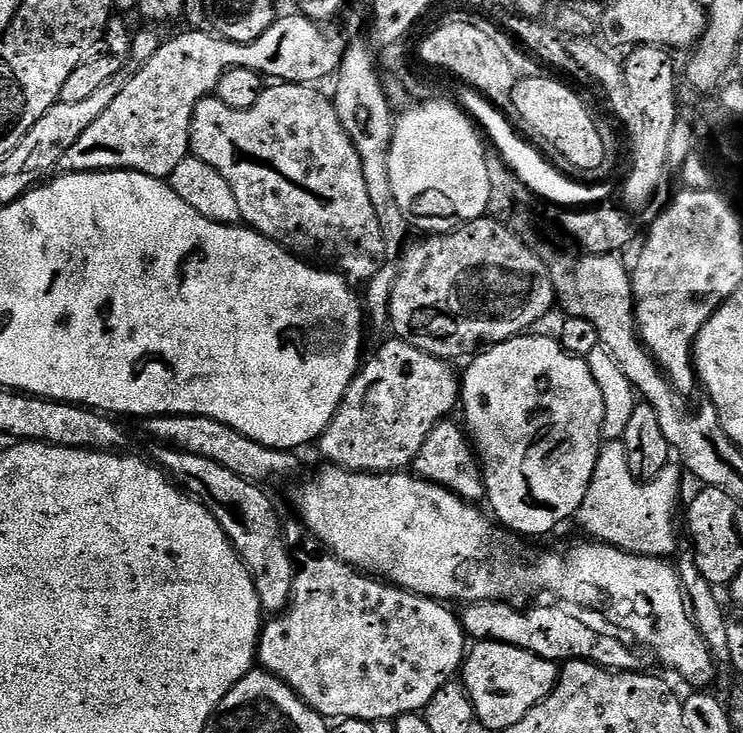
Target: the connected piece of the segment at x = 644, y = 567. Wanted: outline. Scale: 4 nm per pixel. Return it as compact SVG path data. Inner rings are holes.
M587 542L578 544L570 549L565 556L555 556L548 552L540 556L528 568L528 584L532 588L545 588L548 592L557 592L569 605L585 604L588 608L596 608L604 604L608 616L616 620L616 624L624 632L629 632L644 648L649 648L662 663L674 671L696 690L704 690L708 683L716 676L718 665L712 658L712 651L706 646L702 634L697 630L692 621L690 605L685 597L684 588L680 585L680 573L672 568L667 559L658 557L638 556L625 552L614 545L601 542Z

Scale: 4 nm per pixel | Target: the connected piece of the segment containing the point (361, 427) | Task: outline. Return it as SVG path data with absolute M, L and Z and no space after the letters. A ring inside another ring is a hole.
M391 338L372 357L363 361L362 367L356 373L356 377L350 382L350 386L346 390L346 394L340 403L340 409L334 414L334 418L330 422L330 426L325 430L318 441L320 452L325 456L329 465L344 468L348 472L398 472L401 470L408 470L413 467L418 458L418 450L422 450L422 442L426 442L426 438L430 434L430 430L434 430L434 426L438 426L448 417L453 414L452 411L457 411L458 401L460 399L461 381L458 379L458 372L455 372L453 365L447 360L439 360L436 356L426 354L422 350L418 350L414 346L410 346L410 342L401 340L399 338Z

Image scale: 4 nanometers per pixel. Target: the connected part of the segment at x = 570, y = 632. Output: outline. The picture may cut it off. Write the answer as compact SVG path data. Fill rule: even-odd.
M500 603L469 604L463 609L464 631L473 641L497 640L557 662L588 660L600 668L611 668L614 672L634 672L641 667L639 658L622 641L612 636L599 636L594 629L587 628L574 613L567 612L572 611L567 607L532 608L524 613Z

